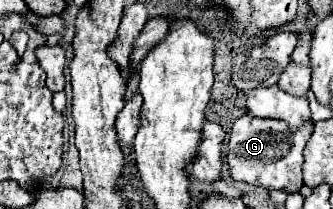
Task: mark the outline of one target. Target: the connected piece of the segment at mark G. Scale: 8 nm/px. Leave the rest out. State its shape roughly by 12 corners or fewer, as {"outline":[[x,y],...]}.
{"outline":[[250,114],[230,130],[234,180],[302,188],[312,130]]}

